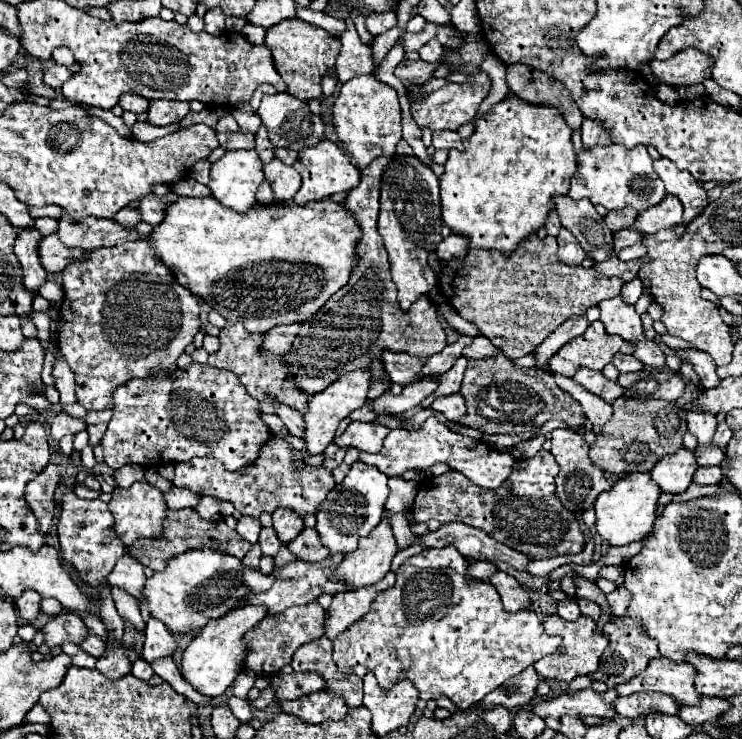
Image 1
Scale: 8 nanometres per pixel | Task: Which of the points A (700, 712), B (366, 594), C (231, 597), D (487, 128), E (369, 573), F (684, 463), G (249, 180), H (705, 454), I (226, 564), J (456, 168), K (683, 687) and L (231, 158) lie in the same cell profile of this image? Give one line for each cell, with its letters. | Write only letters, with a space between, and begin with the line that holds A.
A
B
C I
D J
E
F
G L
H
K

